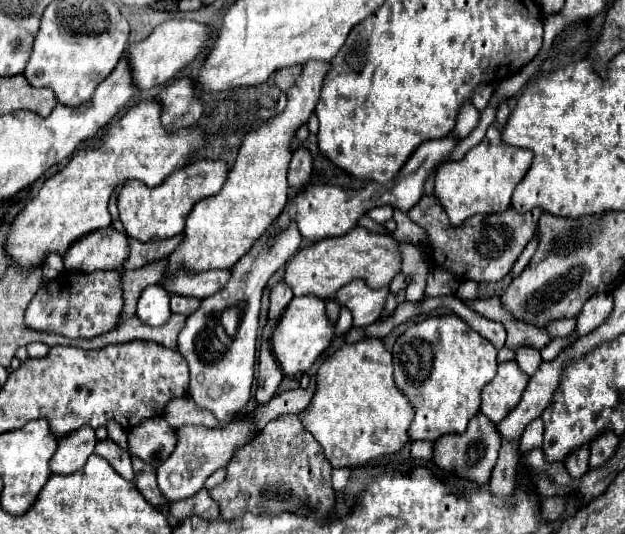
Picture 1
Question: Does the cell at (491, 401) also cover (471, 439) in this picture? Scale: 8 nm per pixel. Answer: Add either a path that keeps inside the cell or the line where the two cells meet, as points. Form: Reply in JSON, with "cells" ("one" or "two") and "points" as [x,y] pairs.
{"cells":"two","points":[[480,411],[482,412],[482,414],[485,414],[494,424],[497,425]]}

